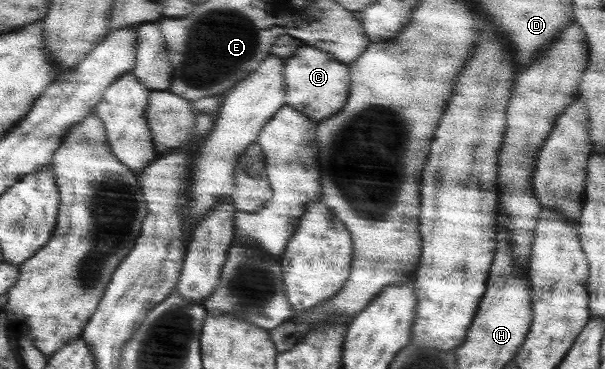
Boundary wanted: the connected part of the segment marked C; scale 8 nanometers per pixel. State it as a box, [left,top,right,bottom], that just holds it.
[285,43,352,122]

